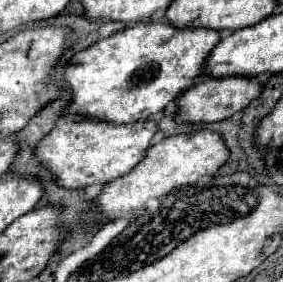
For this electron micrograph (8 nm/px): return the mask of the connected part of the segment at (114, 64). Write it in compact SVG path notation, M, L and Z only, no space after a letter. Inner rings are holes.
M137 22L127 26L121 32L115 32L109 38L95 42L85 52L75 54L75 62L67 64L65 76L67 86L73 90L73 102L69 106L69 114L79 118L99 118L115 124L139 122L149 118L155 112L161 112L171 100L183 94L193 82L205 76L205 62L215 44L221 40L221 32L213 28L177 28L169 22Z

